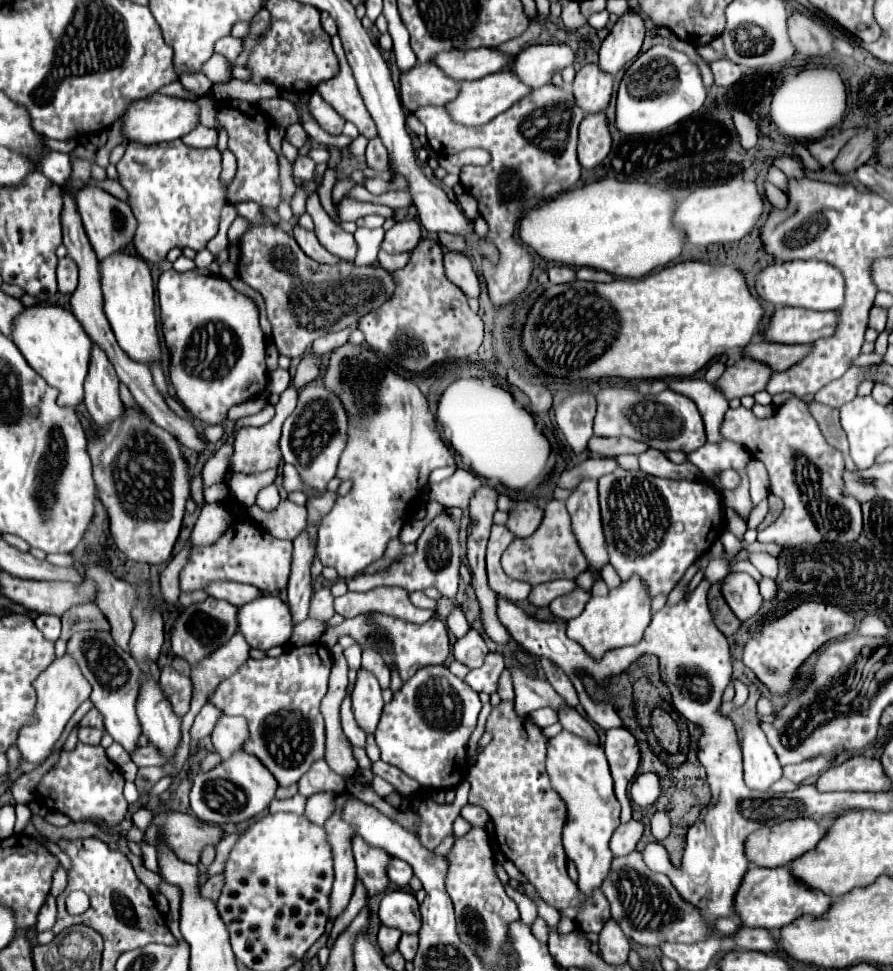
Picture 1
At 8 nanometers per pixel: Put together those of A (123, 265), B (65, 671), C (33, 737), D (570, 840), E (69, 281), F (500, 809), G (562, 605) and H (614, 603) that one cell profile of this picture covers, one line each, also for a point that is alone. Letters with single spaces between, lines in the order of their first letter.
A
B C
D
E
F
G
H

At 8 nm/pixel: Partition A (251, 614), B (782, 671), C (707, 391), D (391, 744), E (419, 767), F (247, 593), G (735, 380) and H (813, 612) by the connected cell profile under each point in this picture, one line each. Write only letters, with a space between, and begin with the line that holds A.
A
B H
C
D E
F
G

